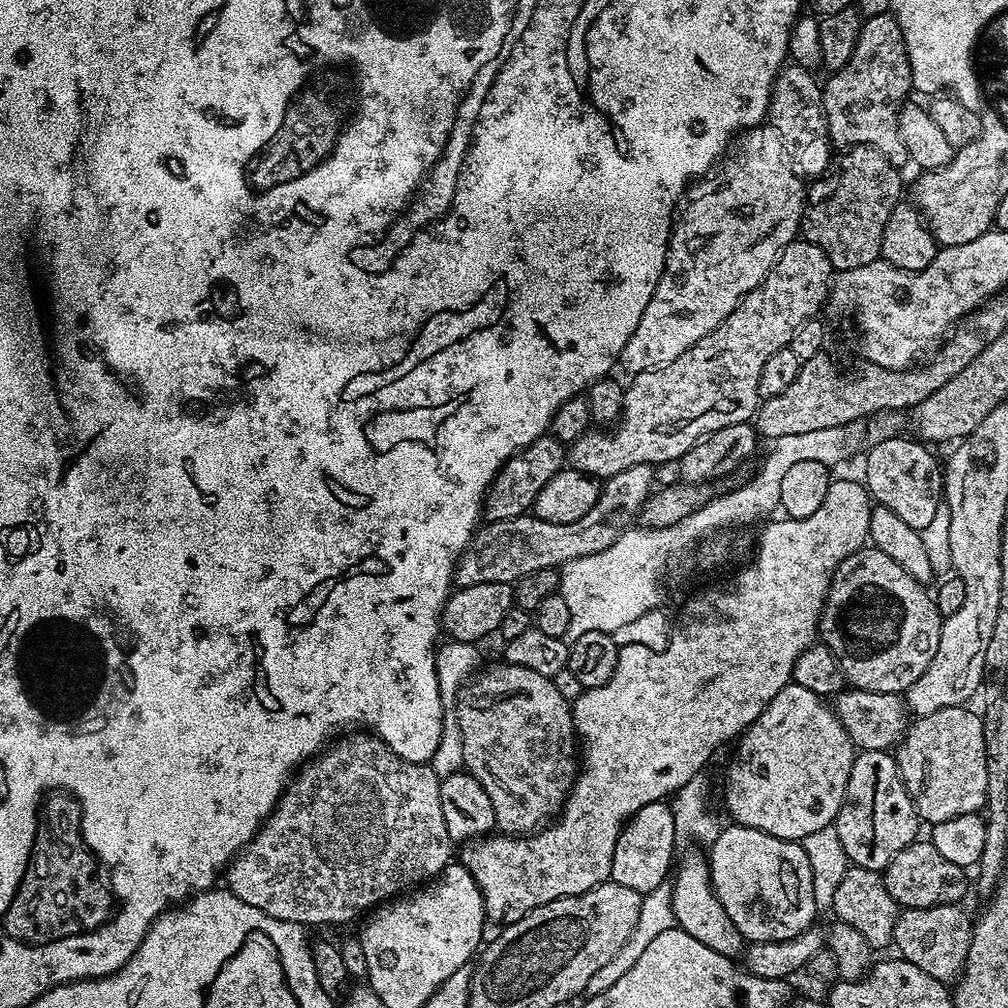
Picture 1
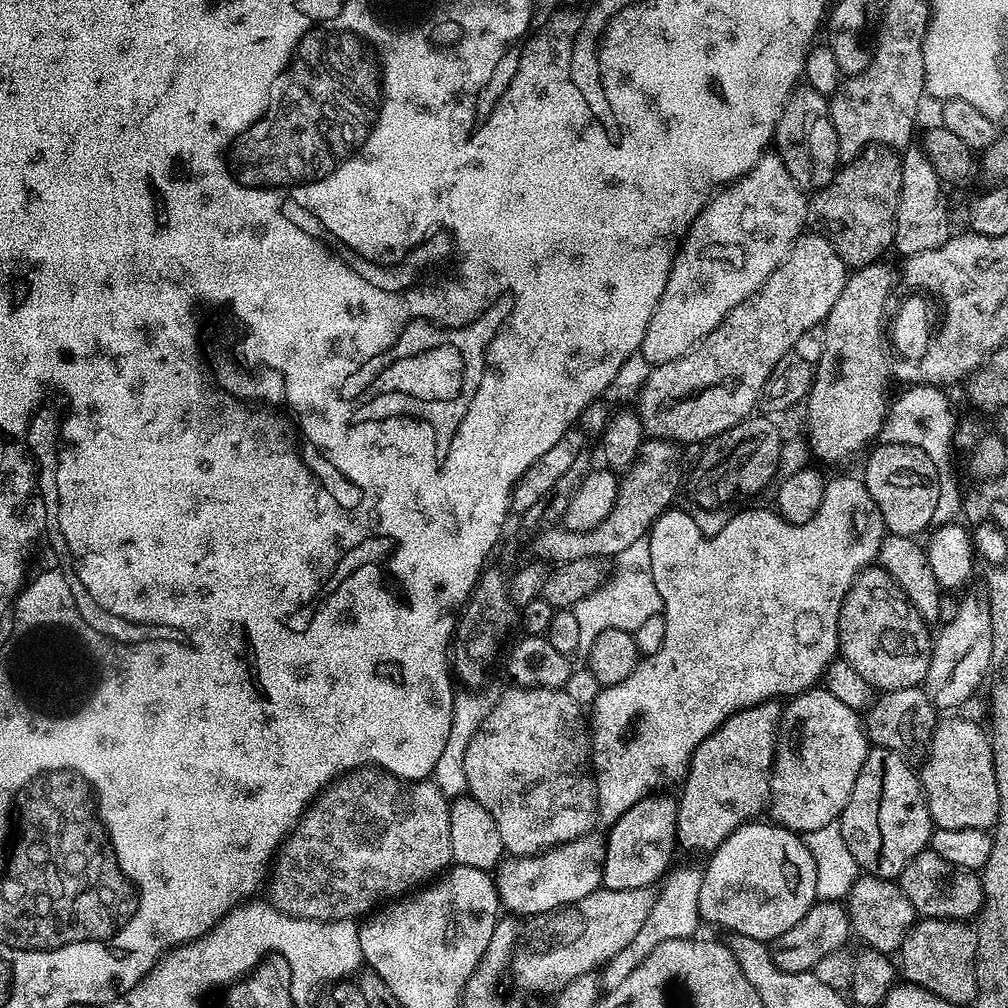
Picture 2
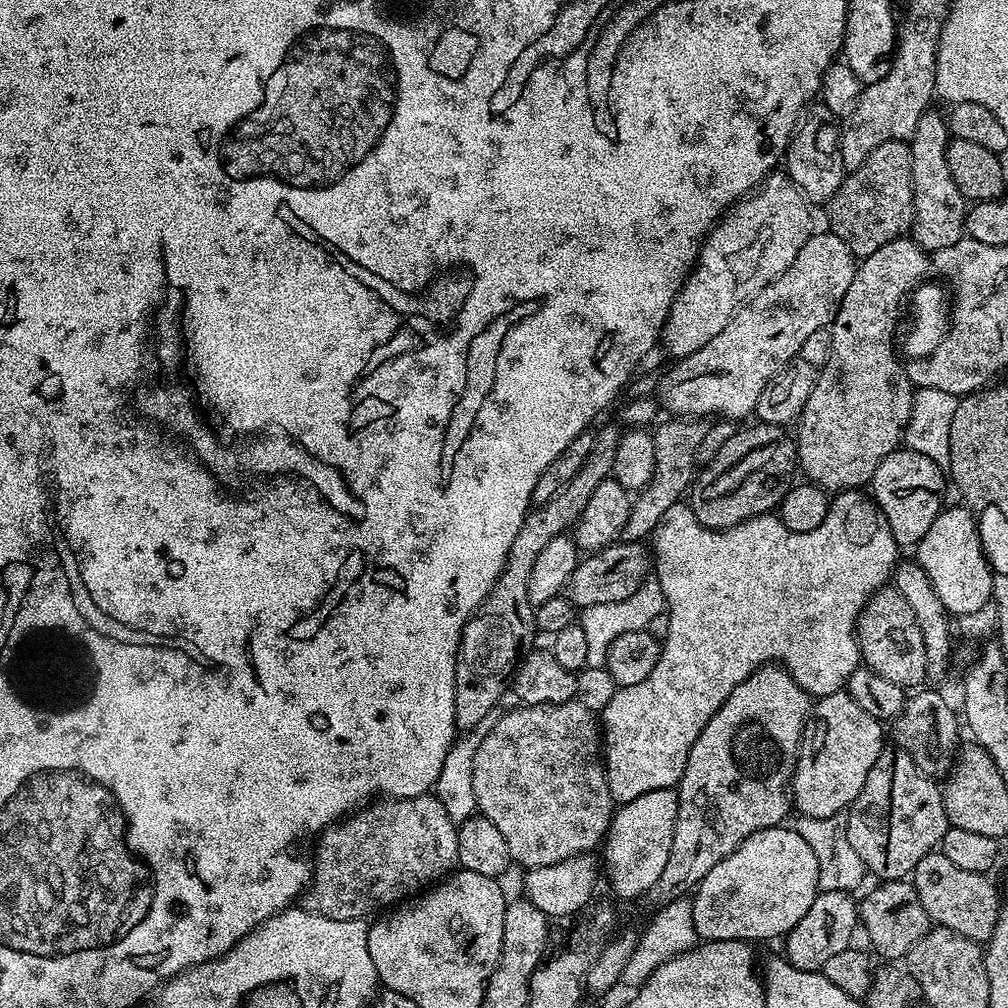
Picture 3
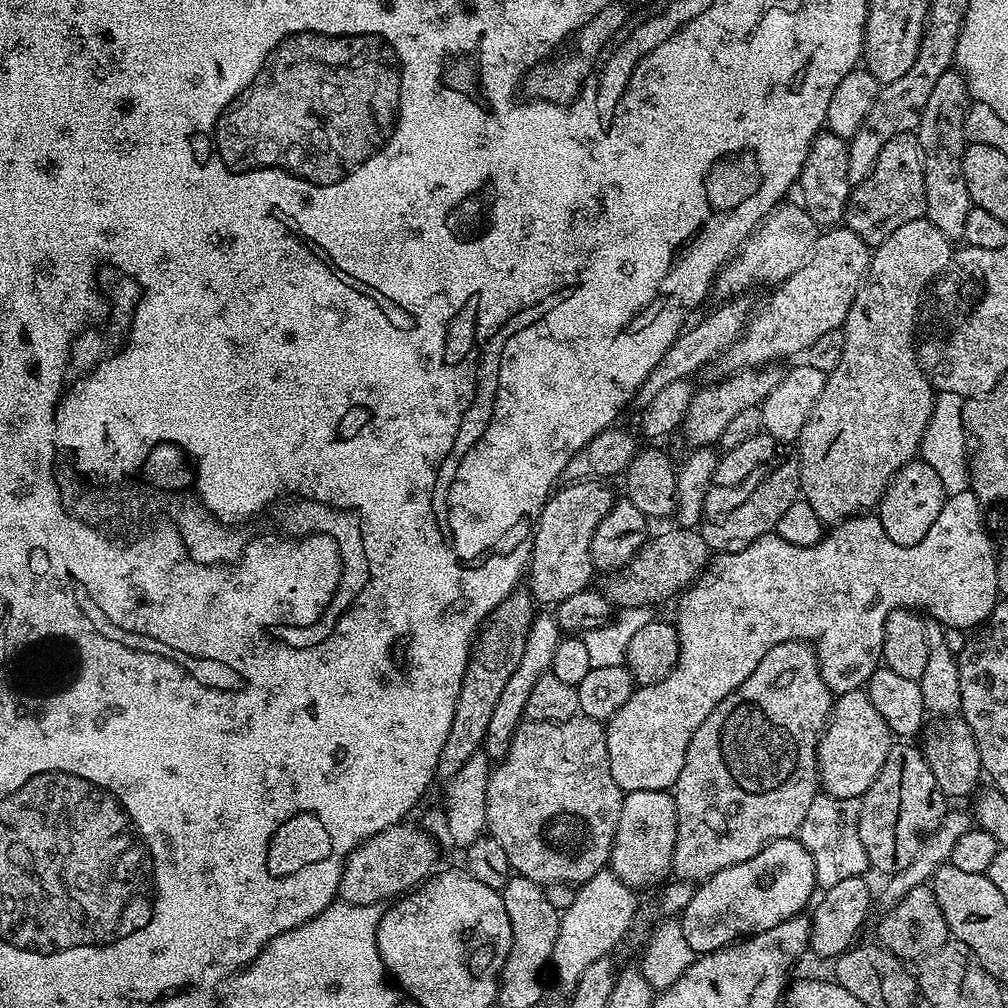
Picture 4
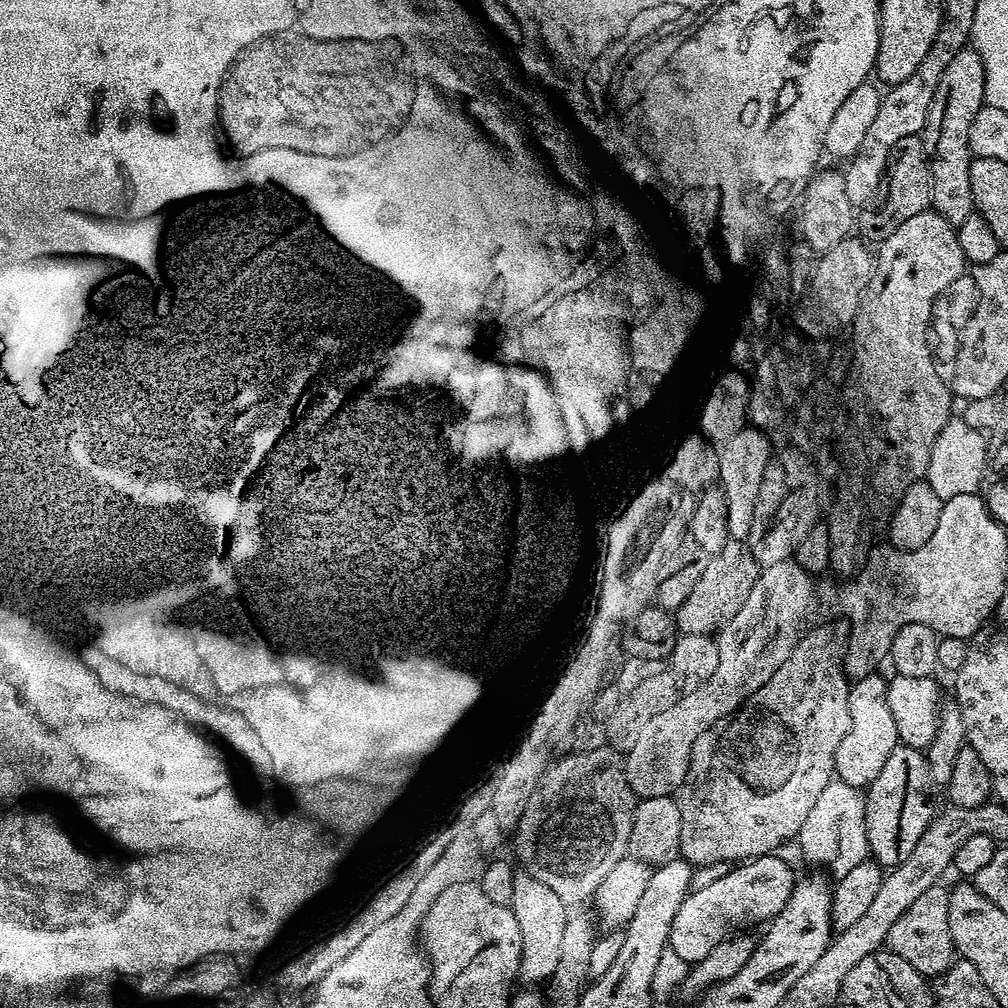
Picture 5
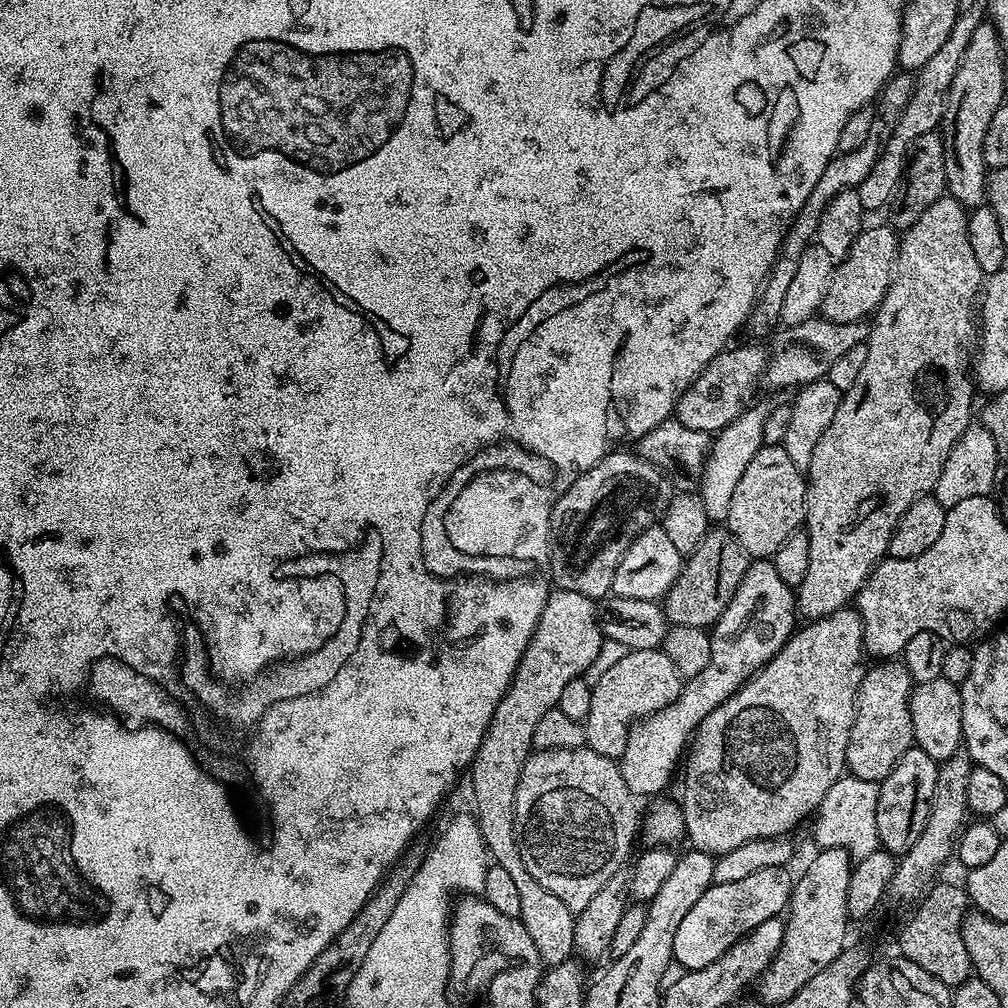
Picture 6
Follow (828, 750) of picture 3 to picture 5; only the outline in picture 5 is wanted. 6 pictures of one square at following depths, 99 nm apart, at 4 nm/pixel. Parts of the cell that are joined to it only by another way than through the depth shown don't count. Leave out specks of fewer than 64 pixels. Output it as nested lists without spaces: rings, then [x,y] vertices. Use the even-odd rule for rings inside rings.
[[[873,674],[861,680],[852,680],[848,689],[850,694],[850,730],[838,745],[835,775],[842,783],[849,783],[860,789],[867,789],[878,778],[886,758],[894,754],[900,744],[898,726],[894,724],[894,714],[890,712],[888,701],[888,680]]]

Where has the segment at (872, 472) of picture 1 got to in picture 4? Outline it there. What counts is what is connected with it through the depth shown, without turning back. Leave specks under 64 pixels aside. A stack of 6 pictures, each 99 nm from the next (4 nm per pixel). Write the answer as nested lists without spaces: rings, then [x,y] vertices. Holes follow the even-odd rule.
[[[923,458],[912,460],[893,476],[884,497],[880,500],[878,515],[882,530],[886,530],[890,542],[907,548],[914,546],[922,542],[926,534],[930,534],[930,526],[934,526],[934,518],[938,518],[945,499],[944,480],[936,473],[935,466],[927,464]]]

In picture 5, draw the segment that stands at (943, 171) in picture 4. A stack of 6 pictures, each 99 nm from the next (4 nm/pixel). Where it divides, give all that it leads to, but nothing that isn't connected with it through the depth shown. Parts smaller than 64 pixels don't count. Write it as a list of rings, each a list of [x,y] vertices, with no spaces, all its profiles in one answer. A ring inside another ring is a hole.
[[[966,46],[961,52],[954,54],[946,70],[942,70],[942,82],[938,82],[938,90],[934,94],[934,102],[930,106],[930,114],[922,133],[924,145],[932,158],[932,208],[957,226],[974,214],[970,182],[974,157],[968,131],[974,126],[978,110],[986,103],[986,90],[984,62],[975,48]]]

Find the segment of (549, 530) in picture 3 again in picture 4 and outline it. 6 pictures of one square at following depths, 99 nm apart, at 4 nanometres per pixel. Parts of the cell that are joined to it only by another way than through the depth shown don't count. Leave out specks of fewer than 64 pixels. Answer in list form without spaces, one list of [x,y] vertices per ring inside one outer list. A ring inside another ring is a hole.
[[[517,590],[511,592],[495,610],[485,618],[474,636],[472,651],[468,653],[468,665],[462,678],[458,702],[454,710],[454,722],[450,722],[450,734],[442,742],[442,754],[438,754],[436,776],[447,782],[455,772],[477,755],[480,743],[489,735],[487,726],[490,716],[501,697],[514,670],[522,662],[523,650],[526,647],[527,635],[534,617],[534,601],[531,591]]]

